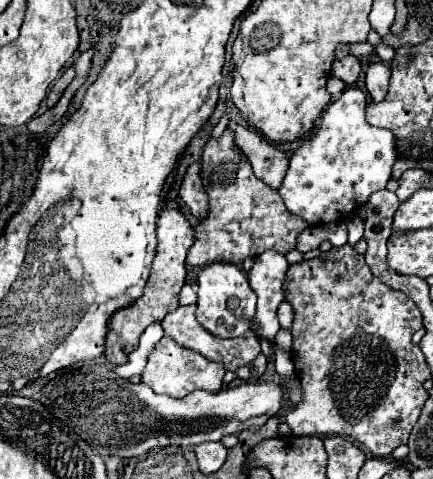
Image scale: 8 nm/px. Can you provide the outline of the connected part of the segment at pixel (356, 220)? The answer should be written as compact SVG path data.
M353 214L345 220L345 224L349 228L349 244L355 246L363 238L363 218L359 214Z

